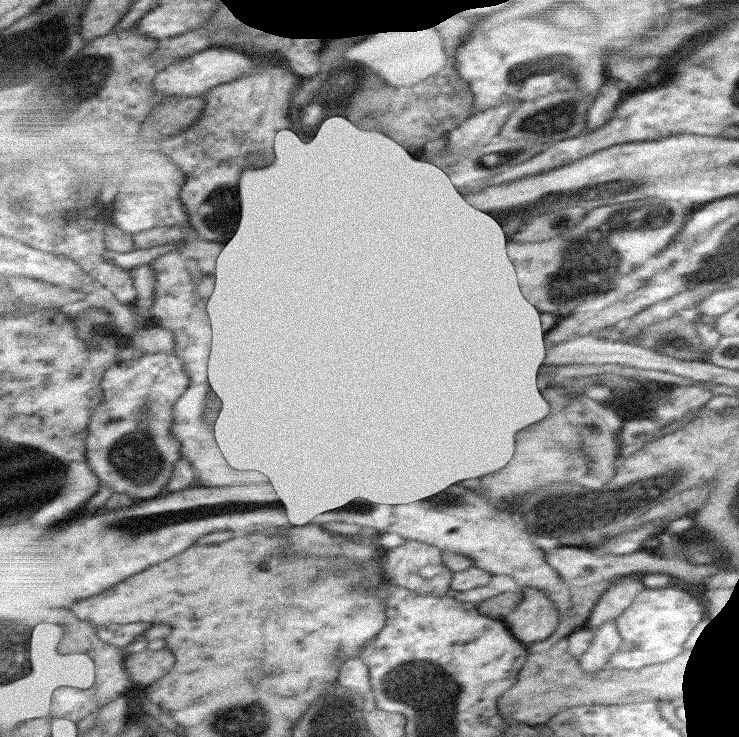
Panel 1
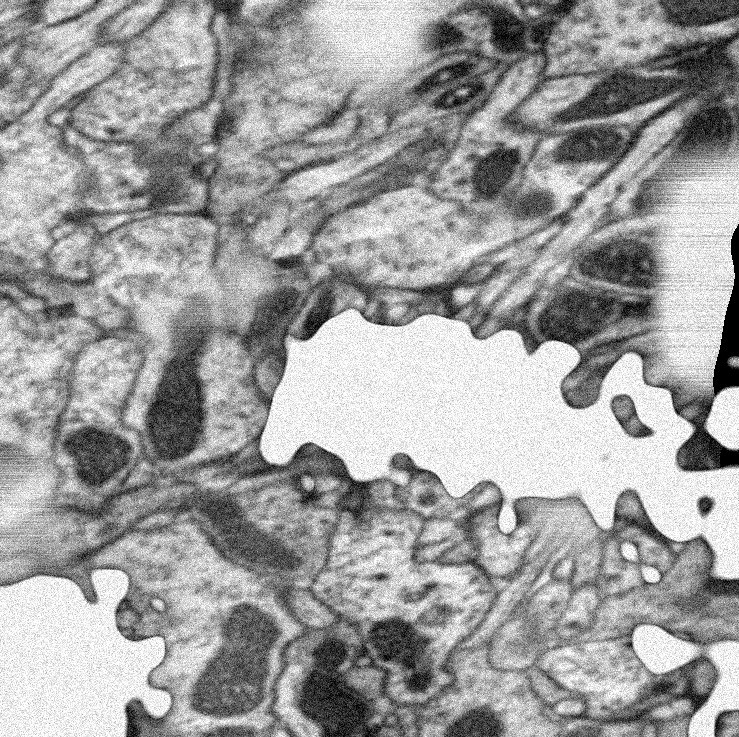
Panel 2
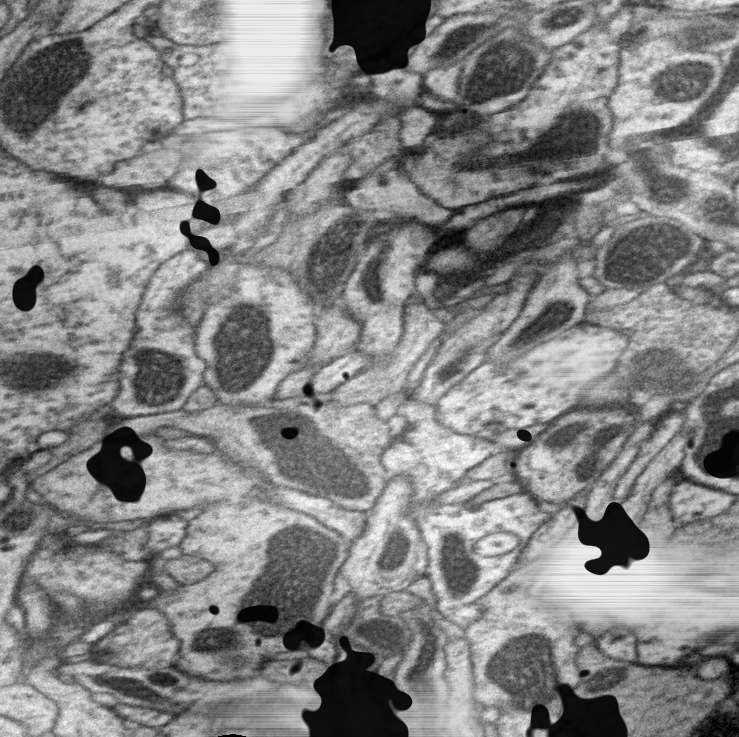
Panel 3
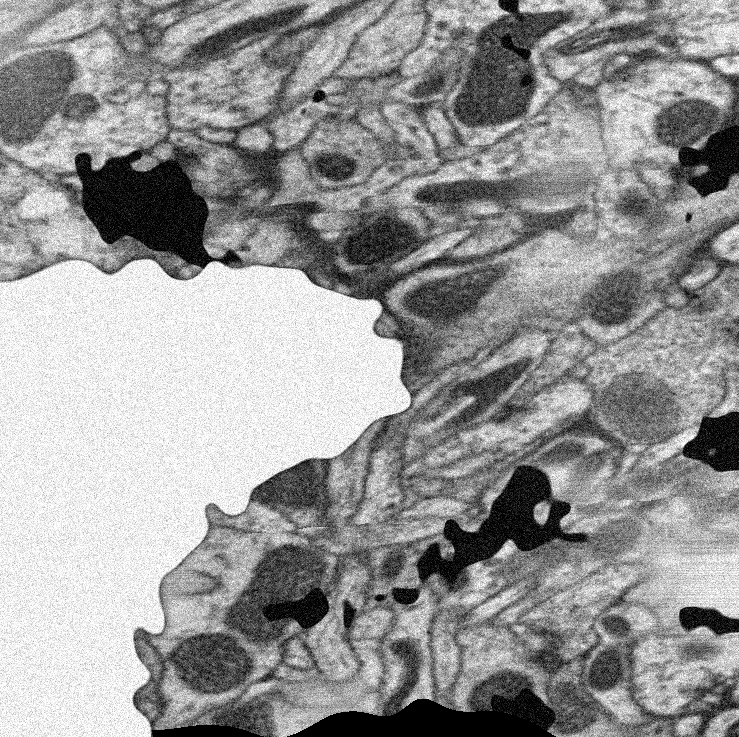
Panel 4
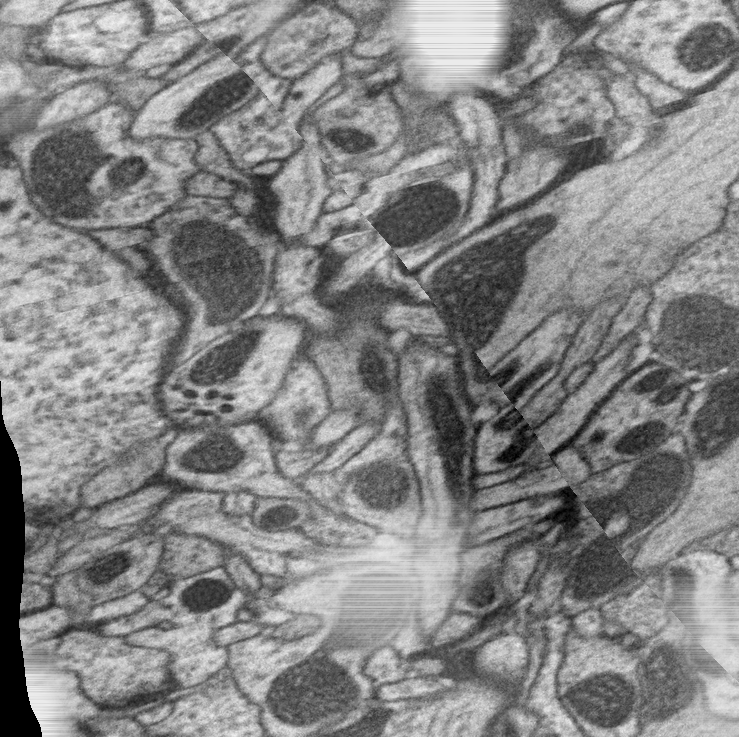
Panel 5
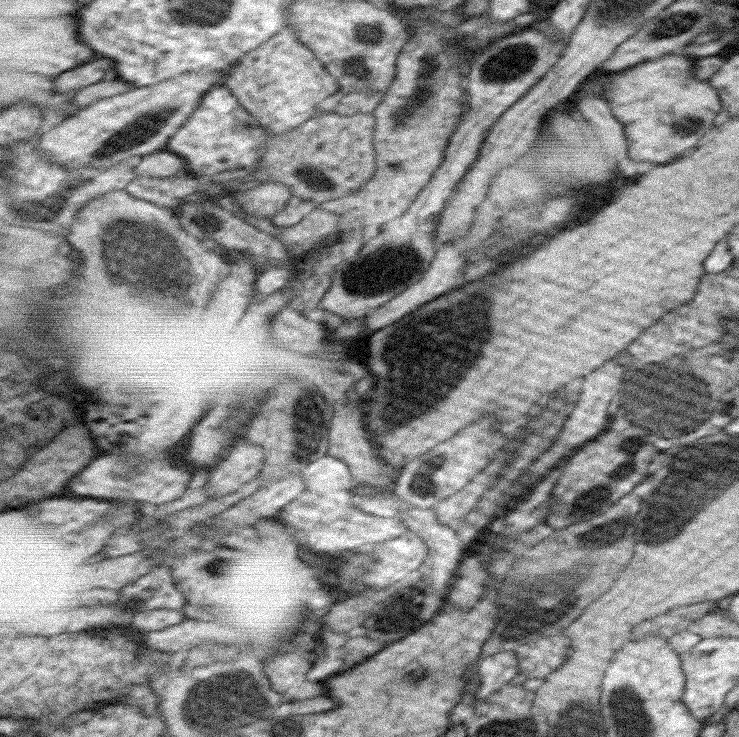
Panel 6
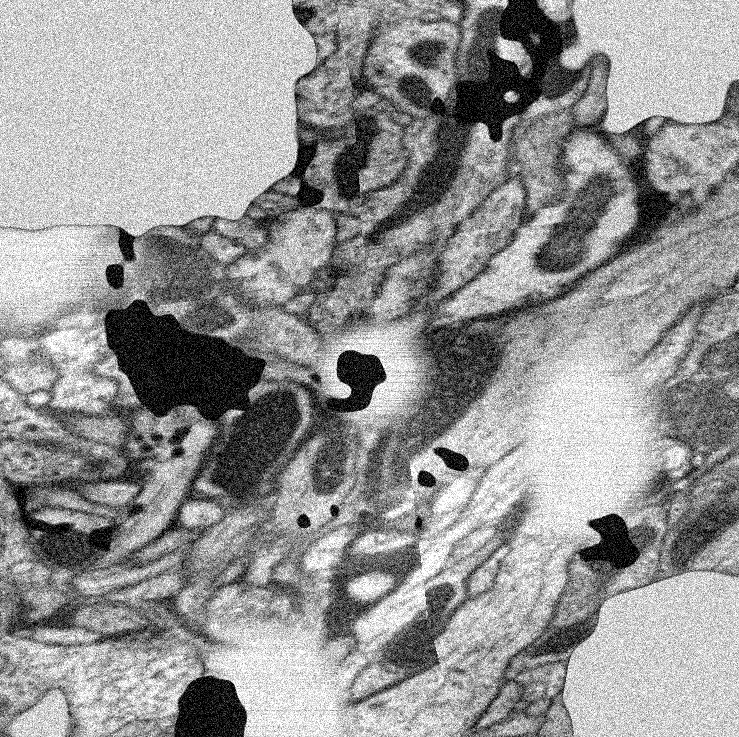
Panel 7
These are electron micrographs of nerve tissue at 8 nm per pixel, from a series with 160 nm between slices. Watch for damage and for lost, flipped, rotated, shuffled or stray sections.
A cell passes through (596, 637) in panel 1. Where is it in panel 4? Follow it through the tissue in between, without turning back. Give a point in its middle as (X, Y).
(606, 676)

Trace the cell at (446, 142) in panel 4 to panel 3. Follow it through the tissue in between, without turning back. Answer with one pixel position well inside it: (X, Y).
(444, 82)

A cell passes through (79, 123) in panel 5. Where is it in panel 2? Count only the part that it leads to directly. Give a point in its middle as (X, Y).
(2, 191)

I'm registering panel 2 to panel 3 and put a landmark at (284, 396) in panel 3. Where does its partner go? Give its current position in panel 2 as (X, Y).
(220, 480)

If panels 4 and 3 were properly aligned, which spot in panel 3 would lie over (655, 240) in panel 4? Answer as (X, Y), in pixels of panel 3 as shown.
(671, 197)

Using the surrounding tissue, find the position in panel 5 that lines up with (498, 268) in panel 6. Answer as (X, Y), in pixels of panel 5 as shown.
(529, 208)

